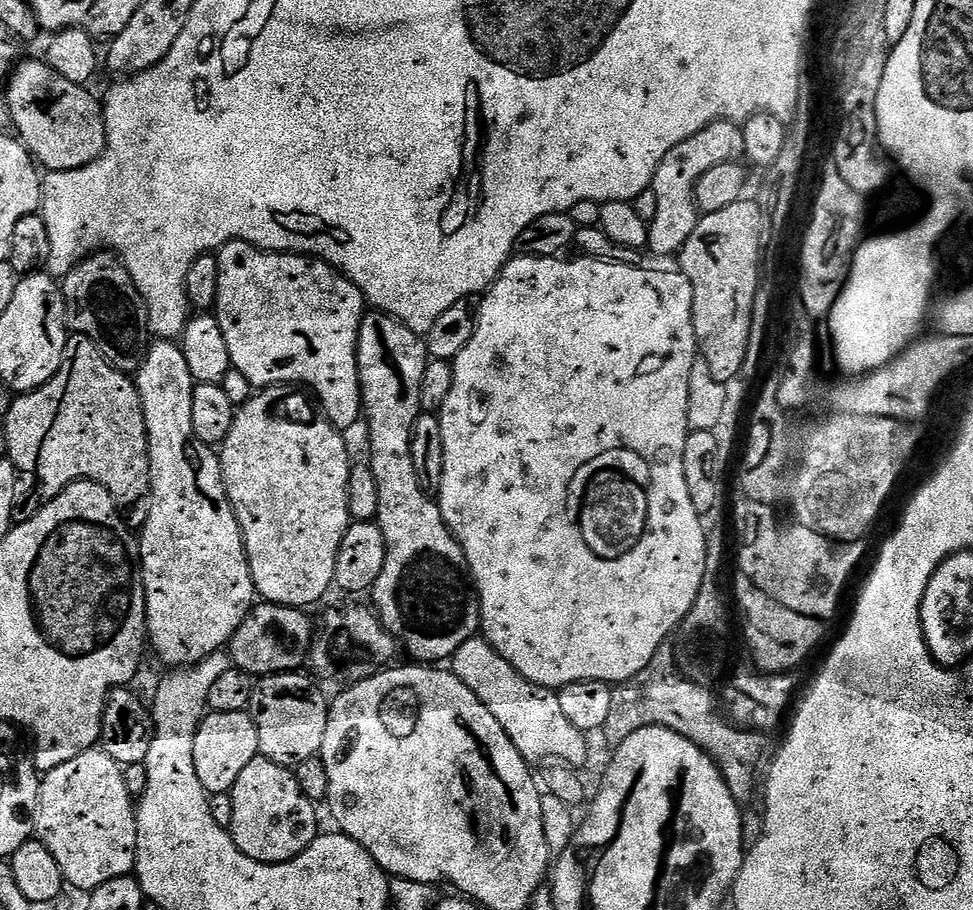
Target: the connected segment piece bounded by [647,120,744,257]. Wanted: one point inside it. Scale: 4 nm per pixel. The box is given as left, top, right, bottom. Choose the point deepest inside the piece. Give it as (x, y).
(675, 181)

